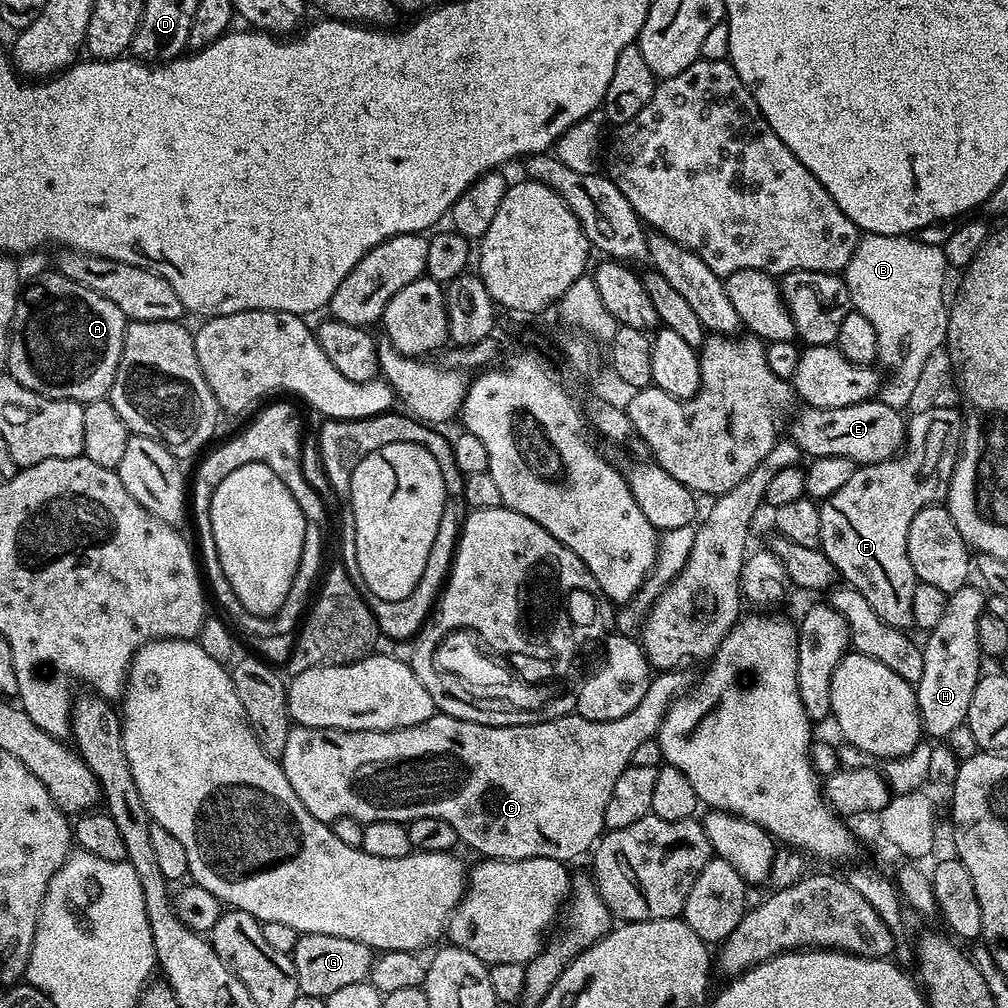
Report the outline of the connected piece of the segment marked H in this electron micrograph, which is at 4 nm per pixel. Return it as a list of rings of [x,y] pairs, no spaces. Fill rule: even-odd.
[[[967,584],[958,590],[949,593],[946,611],[942,614],[942,619],[936,627],[929,631],[929,636],[923,641],[921,652],[923,654],[923,672],[922,678],[916,685],[916,700],[919,703],[920,717],[923,729],[934,736],[946,738],[951,731],[958,727],[968,717],[970,700],[974,694],[974,686],[982,674],[980,669],[980,660],[982,653],[978,644],[977,620],[985,613],[987,607],[987,597],[981,587],[974,587],[974,584]]]

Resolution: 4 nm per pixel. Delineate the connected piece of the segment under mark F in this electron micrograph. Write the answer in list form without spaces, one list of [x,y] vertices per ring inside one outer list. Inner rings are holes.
[[[932,408],[922,410],[921,412],[913,412],[906,420],[906,435],[902,441],[902,449],[904,453],[893,455],[886,460],[880,460],[877,464],[866,464],[857,467],[856,472],[850,478],[850,482],[846,482],[846,486],[842,486],[842,490],[838,490],[833,496],[829,496],[827,500],[819,505],[820,509],[820,551],[826,554],[826,558],[830,558],[830,562],[836,568],[837,573],[841,577],[844,576],[849,580],[847,583],[851,585],[855,591],[860,592],[865,598],[866,602],[870,602],[870,606],[874,610],[874,614],[878,618],[882,618],[882,622],[886,622],[890,626],[899,628],[901,630],[908,630],[913,627],[912,622],[912,602],[914,600],[914,590],[918,583],[914,570],[910,566],[910,558],[906,550],[906,538],[910,530],[910,522],[914,522],[914,518],[921,512],[925,506],[931,505],[932,500],[936,496],[936,475],[940,472],[940,455],[944,452],[944,443],[948,440],[948,435],[952,432],[952,427],[958,424],[958,416],[956,420],[956,412],[951,408]]]

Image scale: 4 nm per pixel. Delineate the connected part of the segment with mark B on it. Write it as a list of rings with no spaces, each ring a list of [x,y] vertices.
[[[864,234],[857,239],[856,249],[842,273],[851,307],[872,323],[876,355],[888,371],[888,377],[883,377],[879,385],[878,398],[891,408],[908,408],[922,366],[931,352],[945,343],[949,305],[946,300],[944,304],[944,268],[941,246],[928,245],[912,234]]]

